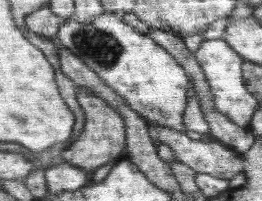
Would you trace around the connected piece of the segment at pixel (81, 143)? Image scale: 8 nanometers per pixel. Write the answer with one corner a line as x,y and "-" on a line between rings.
77,87
76,99
79,106
83,108
85,125
83,132
77,136
77,140
71,146
61,150
61,156
63,160
67,161
67,164
84,170
86,175
94,172
99,176
109,168
113,158
119,156
119,152
123,150
127,126
125,126
124,118
116,110
116,107
109,106
105,99
89,93
89,90

